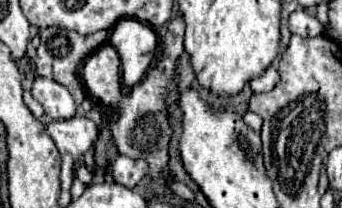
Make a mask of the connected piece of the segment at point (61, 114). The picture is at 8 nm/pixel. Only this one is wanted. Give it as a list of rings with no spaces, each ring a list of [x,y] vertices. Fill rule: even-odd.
[[[37,76],[33,82],[33,98],[43,104],[45,114],[53,120],[67,120],[75,116],[75,102],[69,90],[55,80],[47,80]]]

